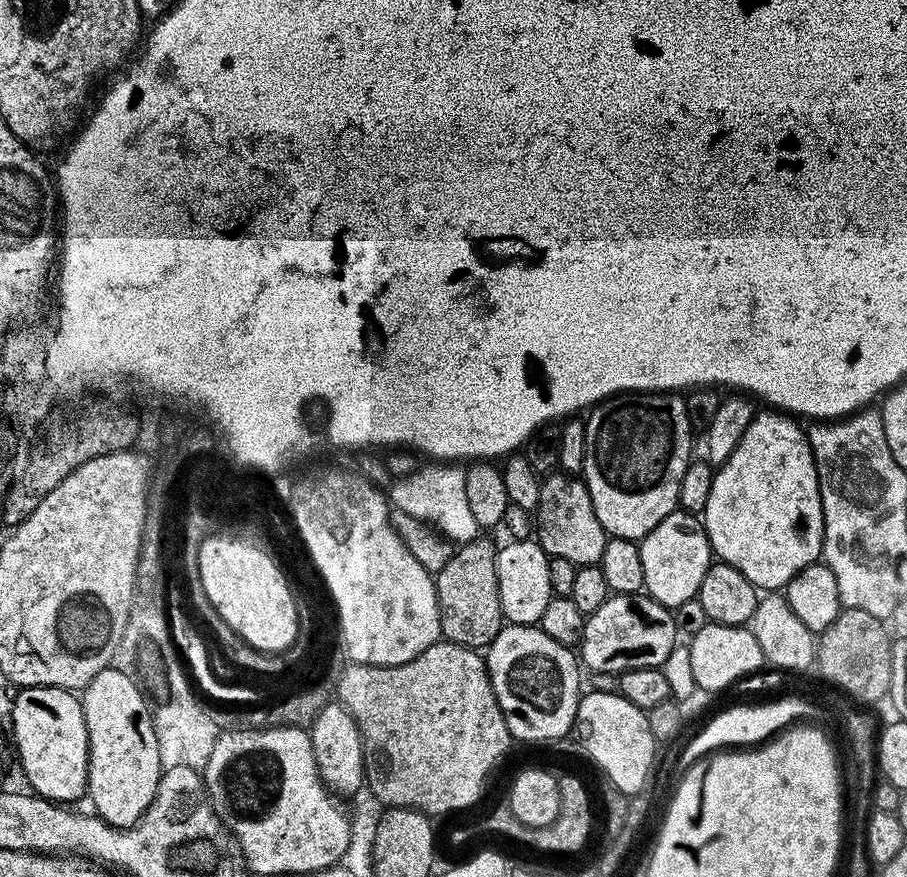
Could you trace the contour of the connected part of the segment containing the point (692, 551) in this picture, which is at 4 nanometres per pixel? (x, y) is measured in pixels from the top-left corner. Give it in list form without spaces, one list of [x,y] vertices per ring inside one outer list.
[[[683,510],[671,512],[639,541],[639,546],[644,575],[643,591],[647,595],[673,610],[682,606],[682,602],[697,599],[702,578],[706,578],[706,570],[714,562],[712,543],[708,540],[704,521],[699,515]]]

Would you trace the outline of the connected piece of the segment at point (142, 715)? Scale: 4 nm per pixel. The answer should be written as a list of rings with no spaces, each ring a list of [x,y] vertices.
[[[116,666],[104,668],[95,678],[88,684],[87,688],[82,692],[82,703],[84,706],[84,717],[86,718],[86,730],[88,731],[88,791],[87,799],[92,799],[95,815],[105,820],[108,824],[113,824],[115,828],[128,828],[131,824],[137,824],[144,817],[144,811],[152,805],[152,799],[156,793],[156,787],[160,785],[162,775],[162,767],[159,758],[159,742],[155,737],[155,726],[153,724],[153,713],[148,708],[145,693],[142,691],[141,685],[137,683],[131,676],[126,673],[119,672]]]

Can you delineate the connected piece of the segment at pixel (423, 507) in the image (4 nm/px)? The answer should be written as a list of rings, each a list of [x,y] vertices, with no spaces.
[[[428,462],[417,467],[404,479],[397,479],[390,488],[390,504],[392,508],[404,510],[420,519],[436,530],[442,528],[476,528],[476,523],[470,511],[466,498],[466,478],[464,468],[449,466],[444,462]]]

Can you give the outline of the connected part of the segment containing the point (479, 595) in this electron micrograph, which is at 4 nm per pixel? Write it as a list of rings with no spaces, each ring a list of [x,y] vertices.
[[[474,538],[468,544],[459,545],[440,572],[435,573],[440,634],[447,643],[484,650],[504,627],[506,621],[498,594],[497,551],[497,545],[490,541]]]

